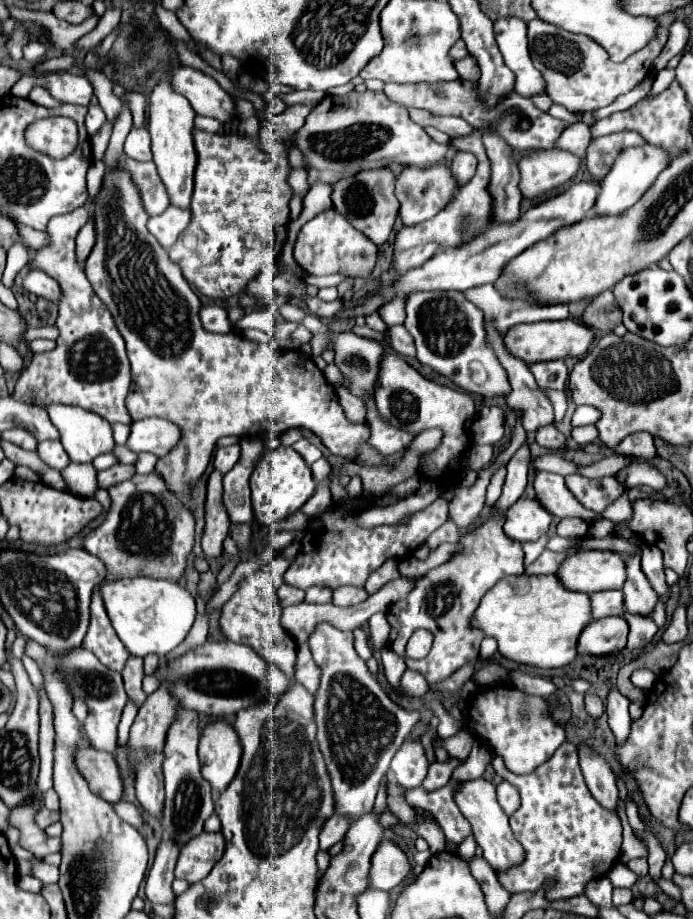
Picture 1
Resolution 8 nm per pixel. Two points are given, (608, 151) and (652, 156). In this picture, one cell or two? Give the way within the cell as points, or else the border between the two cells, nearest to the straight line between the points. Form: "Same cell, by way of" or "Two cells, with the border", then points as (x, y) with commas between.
Two cells, with the border (599, 182), (608, 174), (608, 171), (612, 168), (612, 165), (614, 165), (614, 161), (616, 161), (618, 155), (624, 149), (639, 147), (647, 144)

